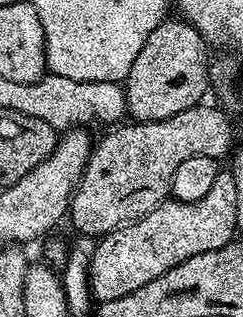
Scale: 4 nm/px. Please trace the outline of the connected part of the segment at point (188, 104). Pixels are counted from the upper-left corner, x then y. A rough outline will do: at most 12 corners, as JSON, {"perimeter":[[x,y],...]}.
{"perimeter":[[163,18],[126,75],[131,121],[207,99],[208,42]]}

